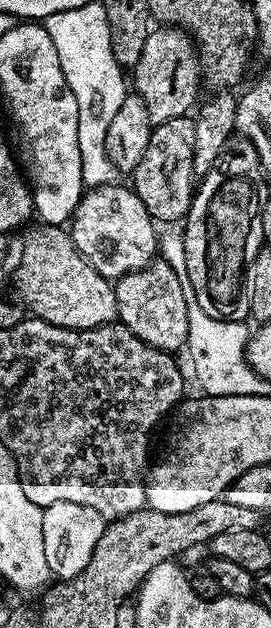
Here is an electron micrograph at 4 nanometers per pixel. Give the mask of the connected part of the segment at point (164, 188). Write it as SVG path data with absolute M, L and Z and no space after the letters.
M192 117L167 120L153 127L151 140L147 140L147 152L131 175L131 189L143 200L143 208L153 217L154 223L180 223L189 213L195 193L193 161L195 160L195 122Z

